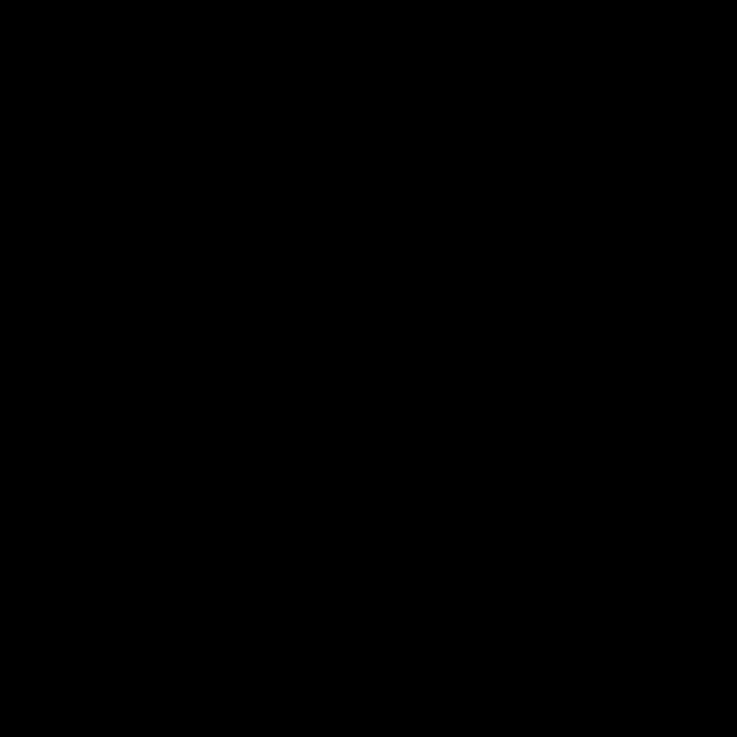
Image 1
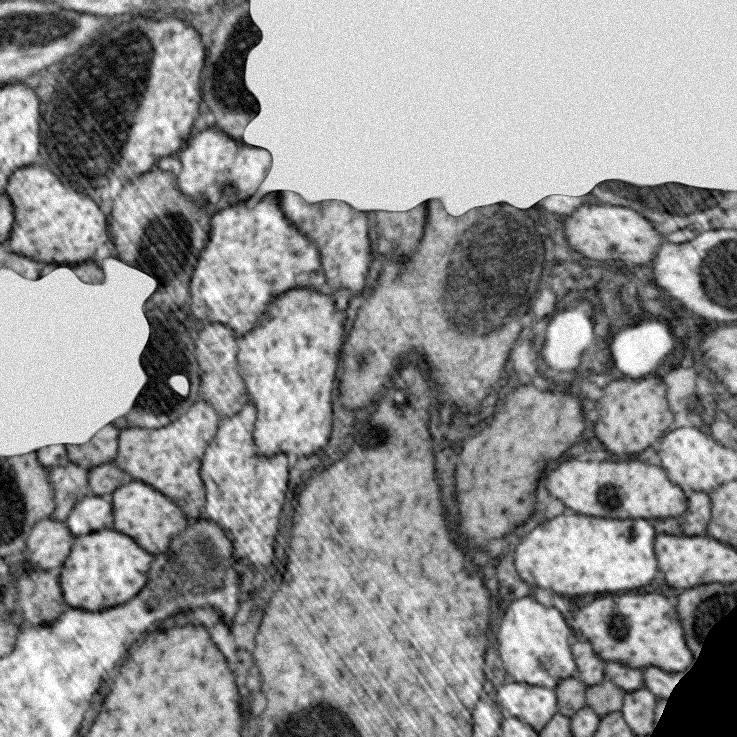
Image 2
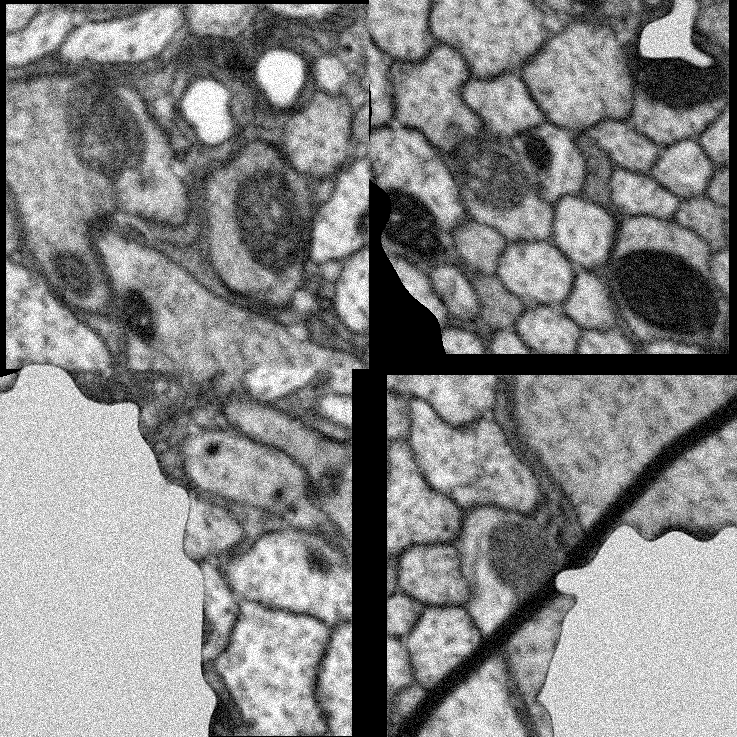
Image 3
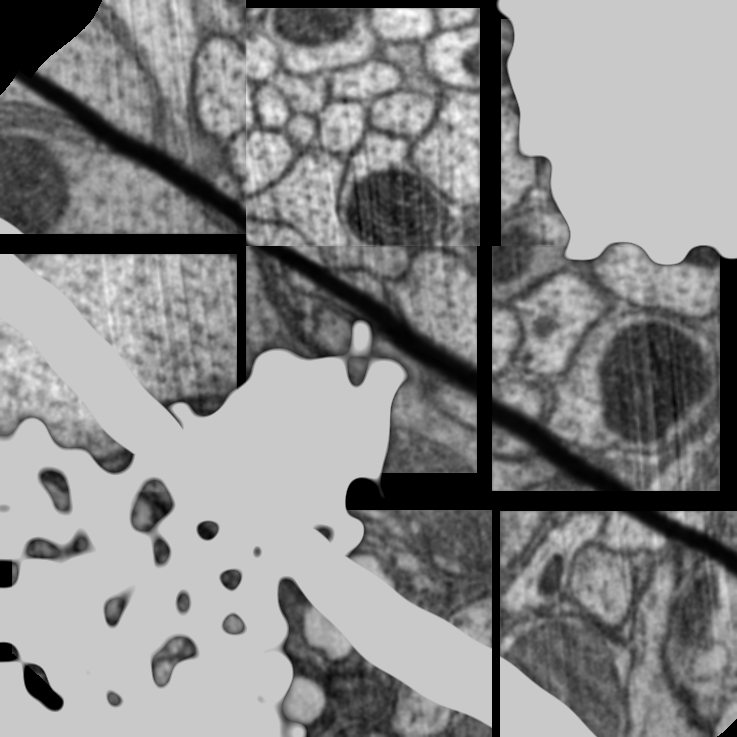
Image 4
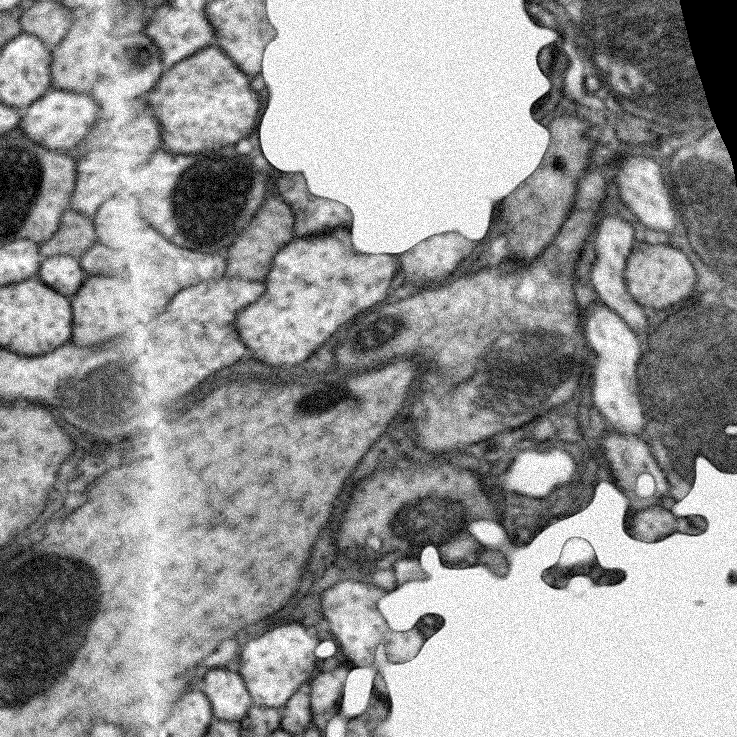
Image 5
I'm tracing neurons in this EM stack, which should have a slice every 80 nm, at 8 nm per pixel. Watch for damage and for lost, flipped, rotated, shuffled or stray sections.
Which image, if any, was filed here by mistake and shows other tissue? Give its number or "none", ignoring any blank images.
none

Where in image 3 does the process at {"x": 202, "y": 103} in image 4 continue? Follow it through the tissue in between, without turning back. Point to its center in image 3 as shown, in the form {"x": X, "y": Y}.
{"x": 445, "y": 650}

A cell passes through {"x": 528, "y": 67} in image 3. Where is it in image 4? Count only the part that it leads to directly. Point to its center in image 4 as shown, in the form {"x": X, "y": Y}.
{"x": 472, "y": 145}

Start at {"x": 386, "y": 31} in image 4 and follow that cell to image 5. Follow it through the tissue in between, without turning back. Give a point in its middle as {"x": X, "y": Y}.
{"x": 58, "y": 120}

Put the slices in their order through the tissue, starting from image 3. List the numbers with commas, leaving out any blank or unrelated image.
3, 5, 2, 4

